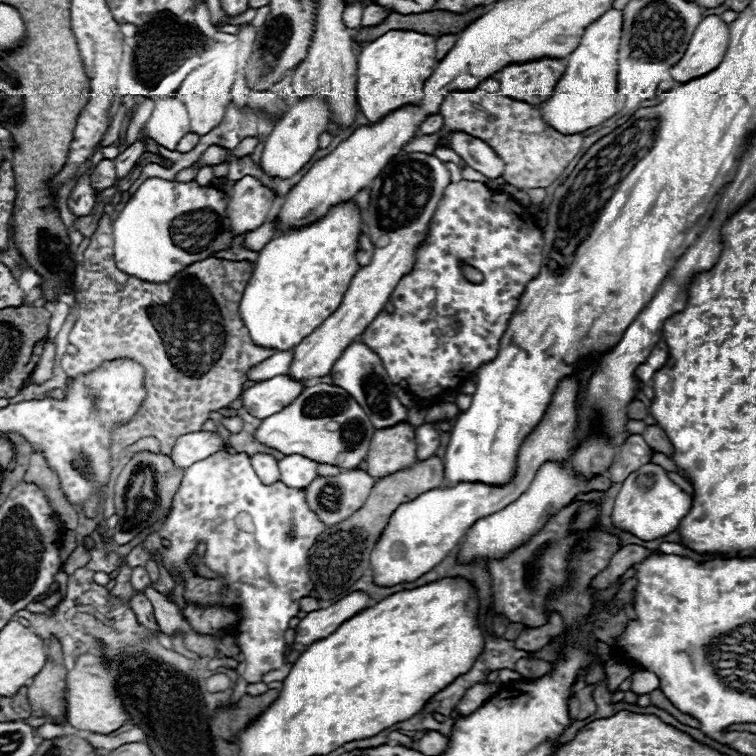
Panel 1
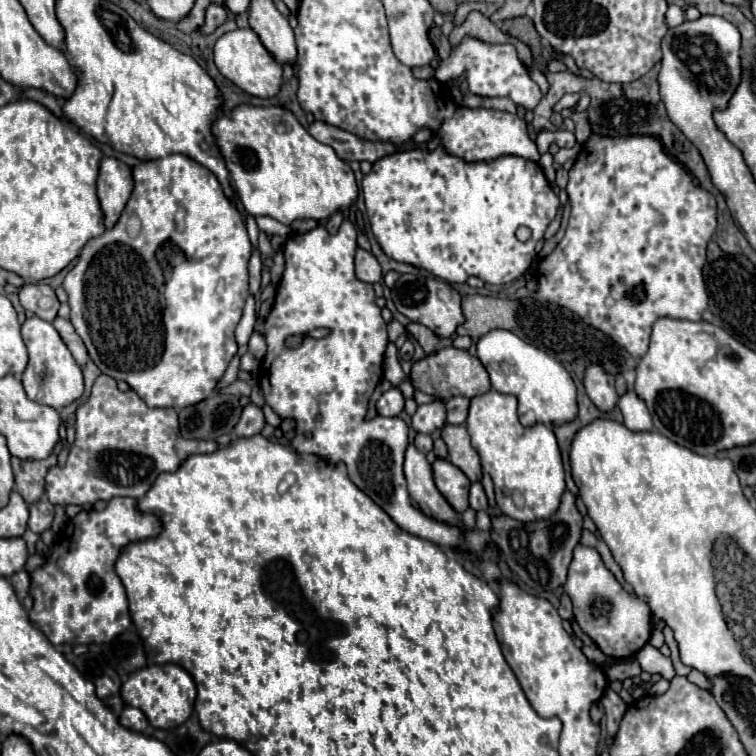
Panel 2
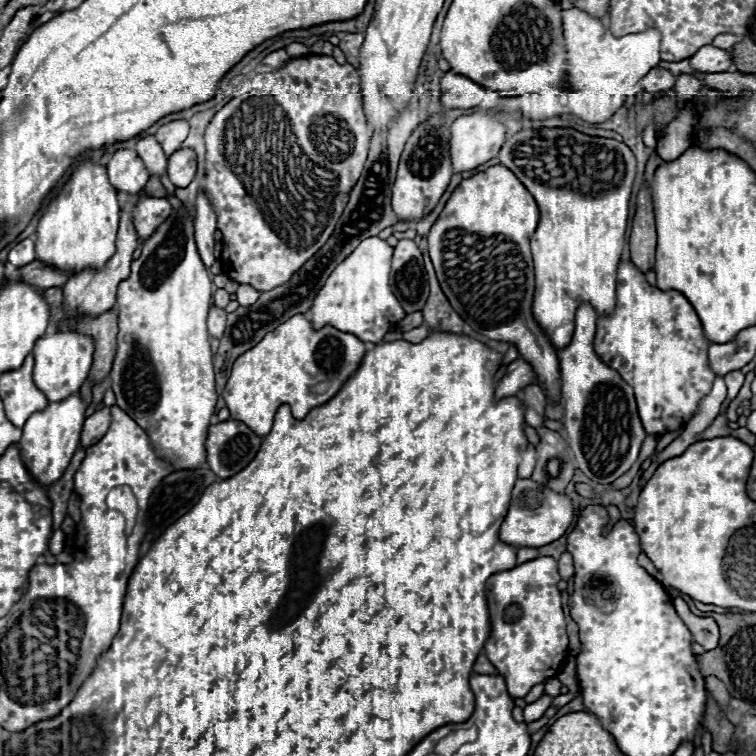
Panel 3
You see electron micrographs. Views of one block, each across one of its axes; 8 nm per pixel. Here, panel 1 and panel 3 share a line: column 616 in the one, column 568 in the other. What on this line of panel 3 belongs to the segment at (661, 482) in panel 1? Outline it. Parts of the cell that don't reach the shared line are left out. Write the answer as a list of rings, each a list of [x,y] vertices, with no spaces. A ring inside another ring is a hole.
[[[522,478],[516,482],[512,490],[512,502],[508,516],[504,518],[500,528],[500,540],[518,548],[524,546],[540,548],[558,540],[568,530],[572,520],[574,520],[574,506],[568,494],[558,494],[554,490],[548,490],[548,486],[532,478]]]

